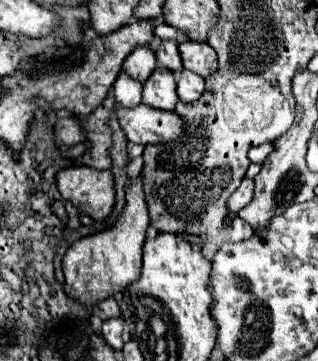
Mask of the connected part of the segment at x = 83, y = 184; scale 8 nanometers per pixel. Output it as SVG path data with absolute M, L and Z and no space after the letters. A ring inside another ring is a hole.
M69 166L57 172L57 190L65 200L71 200L75 208L83 214L91 216L93 220L105 220L115 204L115 190L113 190L113 176L109 170L95 170L91 166Z

